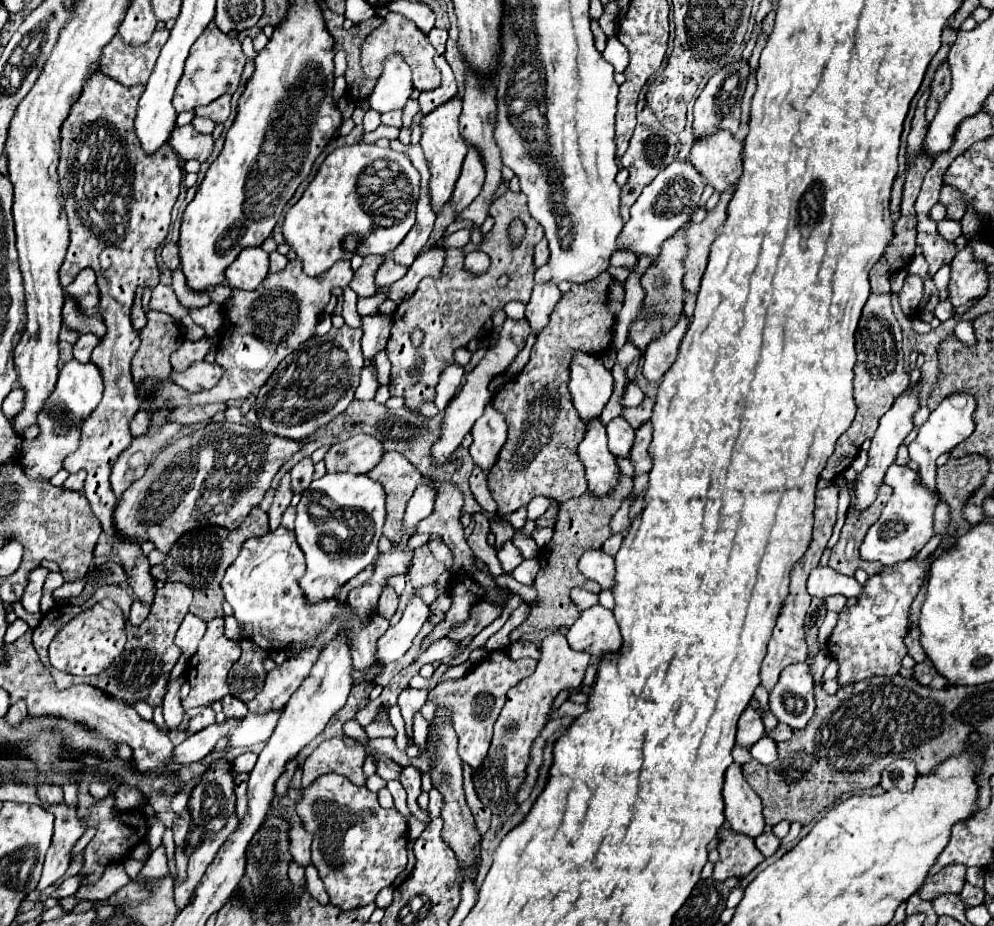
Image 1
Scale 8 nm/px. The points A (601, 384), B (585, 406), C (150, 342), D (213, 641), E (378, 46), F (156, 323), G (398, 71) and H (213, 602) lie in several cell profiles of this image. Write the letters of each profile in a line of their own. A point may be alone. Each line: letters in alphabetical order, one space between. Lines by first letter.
A B
C F
D
E
G
H

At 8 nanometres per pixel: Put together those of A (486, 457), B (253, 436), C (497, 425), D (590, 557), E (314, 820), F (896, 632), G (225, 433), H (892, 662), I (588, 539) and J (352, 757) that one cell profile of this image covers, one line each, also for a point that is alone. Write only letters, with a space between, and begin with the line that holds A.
A C
B G
D
E
F H
I
J

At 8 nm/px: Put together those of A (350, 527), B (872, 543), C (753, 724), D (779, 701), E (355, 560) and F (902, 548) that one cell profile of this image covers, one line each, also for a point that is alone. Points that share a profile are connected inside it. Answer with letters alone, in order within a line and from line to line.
A E
B F
C
D

